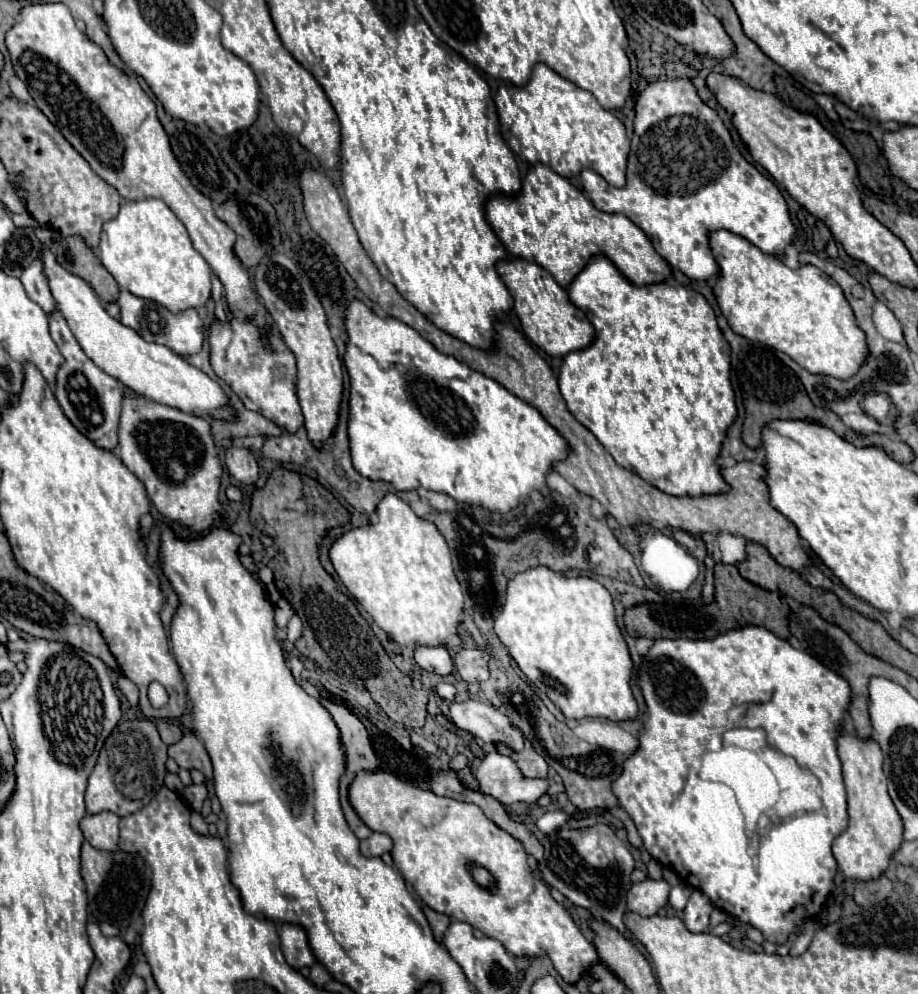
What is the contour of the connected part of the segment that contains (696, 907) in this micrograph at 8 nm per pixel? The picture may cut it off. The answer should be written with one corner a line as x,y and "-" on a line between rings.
694,890
684,908
684,924
690,932
706,932
712,910
714,904
710,902
710,898
706,898
706,894
702,894
700,890

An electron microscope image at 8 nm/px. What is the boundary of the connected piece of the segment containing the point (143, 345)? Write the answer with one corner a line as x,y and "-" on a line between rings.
50,250
42,254
44,260
44,274
50,284
50,292
64,314
70,330
74,332
76,340
80,342
86,356
100,366
104,372
120,380
124,386
132,388
140,396
178,408
182,412
192,412
198,416
216,416
216,418
230,418
232,408
228,408
228,398
222,392
220,384
210,380
202,370
190,366
182,356
174,354
170,348
160,344
146,342
138,332
124,326
120,320
106,314
94,290
78,276
66,272

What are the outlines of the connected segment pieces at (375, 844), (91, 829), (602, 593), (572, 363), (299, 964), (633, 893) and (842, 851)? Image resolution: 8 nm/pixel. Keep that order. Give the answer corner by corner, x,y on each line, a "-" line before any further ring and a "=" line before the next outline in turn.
372,832
370,838
366,838
366,840
360,842
360,852
362,852
362,856
366,856
366,858
382,856
384,852
390,852
390,848
392,848
390,836
380,834
380,832
=
112,812
86,814
80,820
80,830
84,838
98,850
116,850
118,846
118,816
=
546,566
516,574
506,588
506,602
494,620
494,630
526,678
542,690
566,718
608,718
614,722
634,718
638,706
630,690
632,660
616,624
610,592
590,576
564,576
=
602,254
590,258
590,262
582,268
582,272
570,282
568,298
576,308
580,308
588,316
588,320
592,322
592,326
596,330
590,346
576,350
576,352
568,352
564,356
562,366
560,366
558,386
560,386
560,392
566,400
566,404
568,404
568,410
574,414
574,418
580,424
584,424
598,438
598,442
612,454
612,458
622,468
636,472
646,482
650,482
652,486
656,486
658,490
662,490
666,494
700,496
700,494
726,492
728,484
724,482
724,478
720,474
720,466
716,464
716,458
718,458
722,440
726,436
726,430
736,418
736,404
734,404
734,392
730,386
730,346
728,346
726,338
722,336
722,332
716,324
716,314
714,314
712,306
706,302
706,298
700,292
696,294
694,290
688,290
684,286
670,286
666,282
636,286
=
282,924
280,930
280,940
282,940
282,952
286,962
300,970
304,966
312,966
316,962
310,944
308,944
308,934
302,926
298,924
=
646,878
642,882
636,882
626,896
628,910
640,916
652,916
668,902
668,892
670,884
666,880
=
840,730
836,744
842,762
844,784
848,790
850,822
848,828
840,836
836,836
832,854
846,878
872,880
886,870
894,850
902,844
902,820
888,796
886,776
882,772
882,752
874,738
862,740
856,734

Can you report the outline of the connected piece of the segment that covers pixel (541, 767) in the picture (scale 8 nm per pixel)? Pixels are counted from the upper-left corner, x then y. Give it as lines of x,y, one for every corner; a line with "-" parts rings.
526,742
526,748
522,752
512,752
510,748
506,748
504,744
498,744
496,750
500,754
506,754
506,756
512,756
514,762
520,766
520,770
530,776
530,778
546,778
548,774
548,764
542,756
538,756
538,752
532,748
530,742

